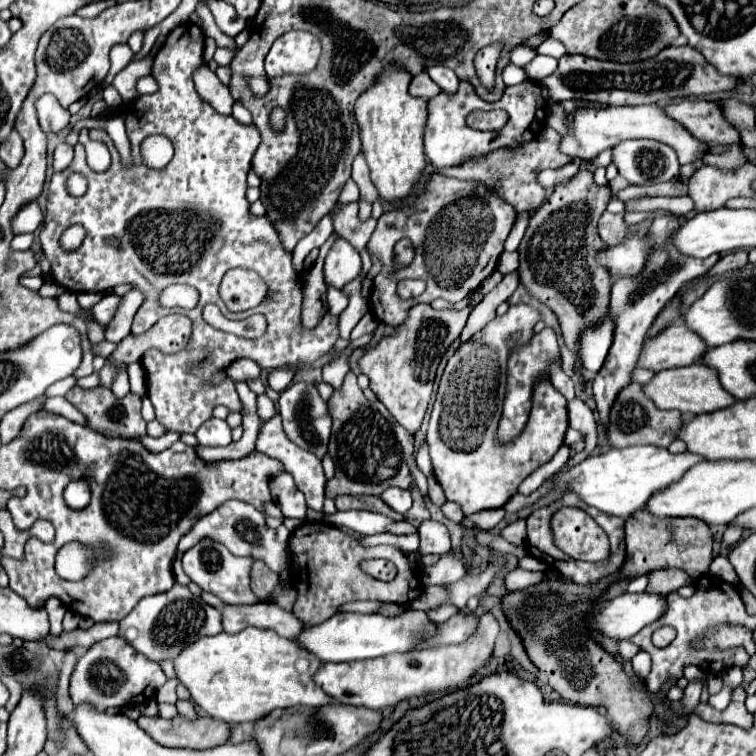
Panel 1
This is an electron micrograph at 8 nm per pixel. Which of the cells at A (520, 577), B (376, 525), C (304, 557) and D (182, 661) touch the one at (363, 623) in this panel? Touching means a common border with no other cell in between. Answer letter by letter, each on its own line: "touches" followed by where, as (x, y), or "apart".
A: apart
B: apart
C: touches (321, 622)
D: touches (308, 650)

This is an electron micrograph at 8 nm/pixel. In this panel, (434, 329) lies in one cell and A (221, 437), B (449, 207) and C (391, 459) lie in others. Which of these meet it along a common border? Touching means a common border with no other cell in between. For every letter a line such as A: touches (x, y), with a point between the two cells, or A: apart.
A: apart
B: touches (410, 309)
C: touches (394, 417)

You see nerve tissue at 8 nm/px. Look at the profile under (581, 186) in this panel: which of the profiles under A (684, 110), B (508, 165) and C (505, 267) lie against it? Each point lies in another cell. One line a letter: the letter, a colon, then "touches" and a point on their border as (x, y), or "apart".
A: apart
B: touches (542, 203)
C: touches (519, 259)

